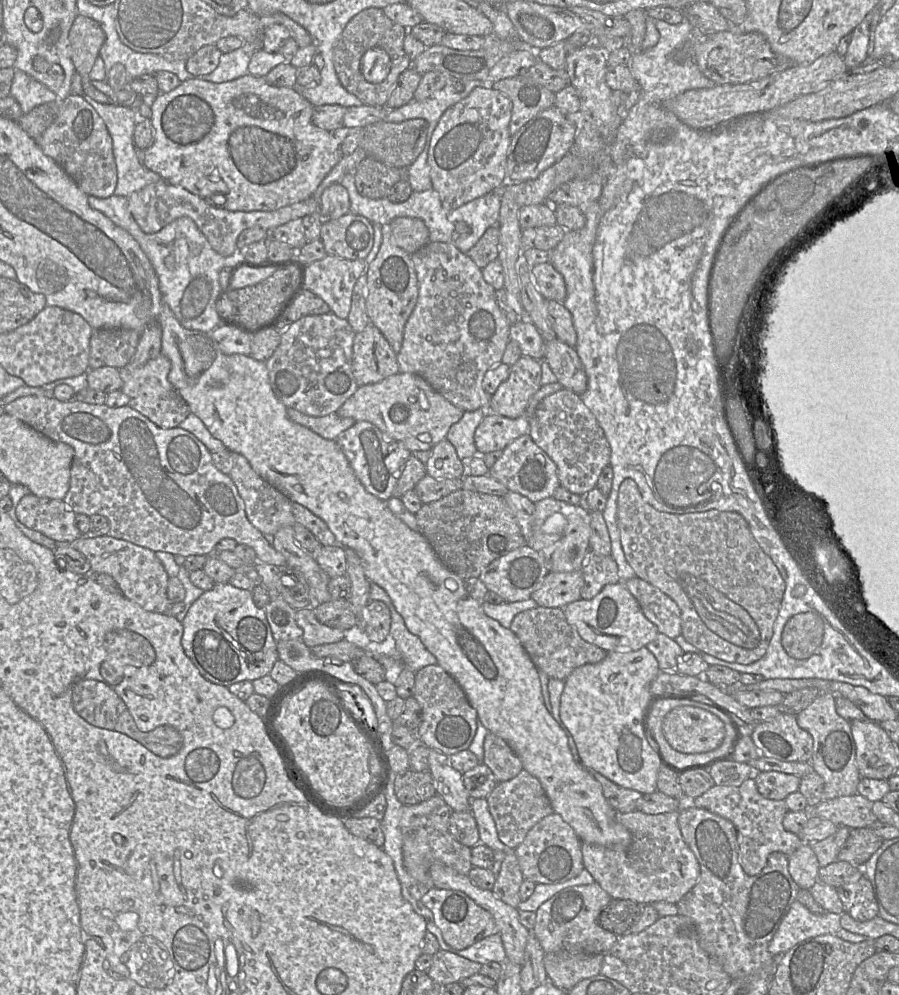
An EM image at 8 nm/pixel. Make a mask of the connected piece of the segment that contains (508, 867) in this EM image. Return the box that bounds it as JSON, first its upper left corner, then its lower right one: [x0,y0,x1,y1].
[492,850,523,908]

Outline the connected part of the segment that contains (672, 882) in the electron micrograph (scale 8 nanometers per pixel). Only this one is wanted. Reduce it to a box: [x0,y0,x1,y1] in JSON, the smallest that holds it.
[582,810,700,905]

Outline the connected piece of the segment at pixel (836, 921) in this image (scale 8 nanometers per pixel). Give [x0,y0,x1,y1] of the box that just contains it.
[769,900,869,959]

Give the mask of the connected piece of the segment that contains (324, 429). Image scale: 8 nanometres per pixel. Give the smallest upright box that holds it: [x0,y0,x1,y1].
[287,408,356,441]

